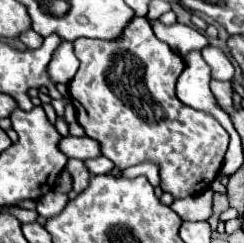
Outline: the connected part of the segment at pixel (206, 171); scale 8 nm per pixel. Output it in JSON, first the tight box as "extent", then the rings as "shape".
{"extent":[70,17,228,199],"shape":[[[132,17],[122,35],[114,41],[80,37],[72,41],[72,45],[80,59],[80,69],[70,81],[70,97],[76,107],[78,123],[84,127],[86,135],[100,141],[102,155],[118,169],[146,161],[156,163],[160,167],[162,189],[176,199],[206,191],[222,169],[224,153],[228,149],[228,133],[214,117],[184,105],[176,97],[176,79],[184,71],[184,59],[154,35],[152,23],[146,17]]]}

